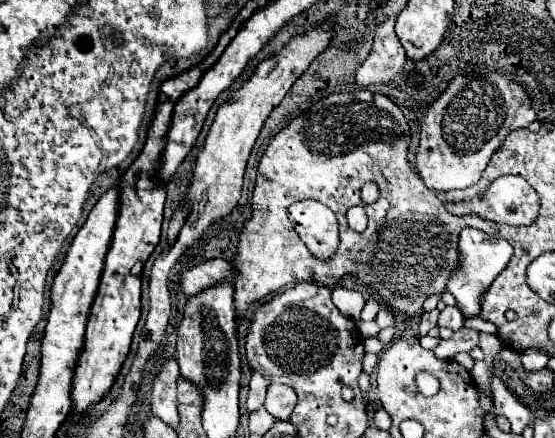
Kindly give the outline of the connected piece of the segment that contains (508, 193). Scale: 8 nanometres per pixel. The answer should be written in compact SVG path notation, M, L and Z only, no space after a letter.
M499 176L491 182L487 192L483 196L475 196L461 202L447 202L445 210L455 216L467 216L477 214L483 220L499 222L499 224L511 224L511 226L531 226L537 220L539 214L539 196L537 192L523 180L521 176Z

